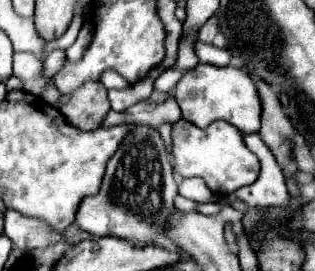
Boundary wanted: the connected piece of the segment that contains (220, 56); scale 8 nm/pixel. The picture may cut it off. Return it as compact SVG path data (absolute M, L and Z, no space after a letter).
M198 42L196 44L196 54L198 54L200 62L214 64L214 66L228 66L230 64L230 58L232 58L232 54L228 50L216 48L216 46L204 44L204 42Z

